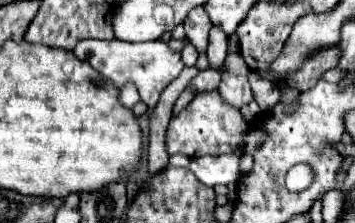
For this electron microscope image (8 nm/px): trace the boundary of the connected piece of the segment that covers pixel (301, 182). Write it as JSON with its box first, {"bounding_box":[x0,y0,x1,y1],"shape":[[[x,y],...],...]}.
{"bounding_box":[286,165,314,191],"shape":[[[294,165],[286,175],[286,187],[290,191],[304,191],[304,187],[312,183],[312,177],[314,173],[308,165]]]}

